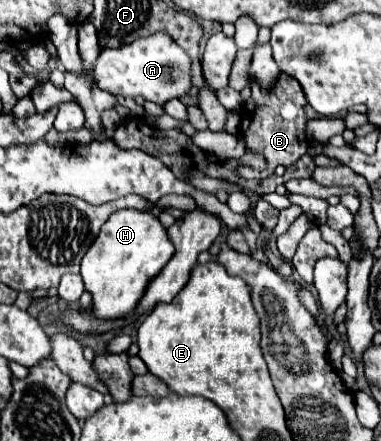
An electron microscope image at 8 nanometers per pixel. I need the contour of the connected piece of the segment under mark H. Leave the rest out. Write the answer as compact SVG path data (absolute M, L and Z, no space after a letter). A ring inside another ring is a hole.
M115 211L101 227L101 233L81 261L81 277L85 281L85 289L93 295L95 315L99 319L127 317L145 293L147 283L165 267L173 253L175 247L169 241L167 229L151 211Z

